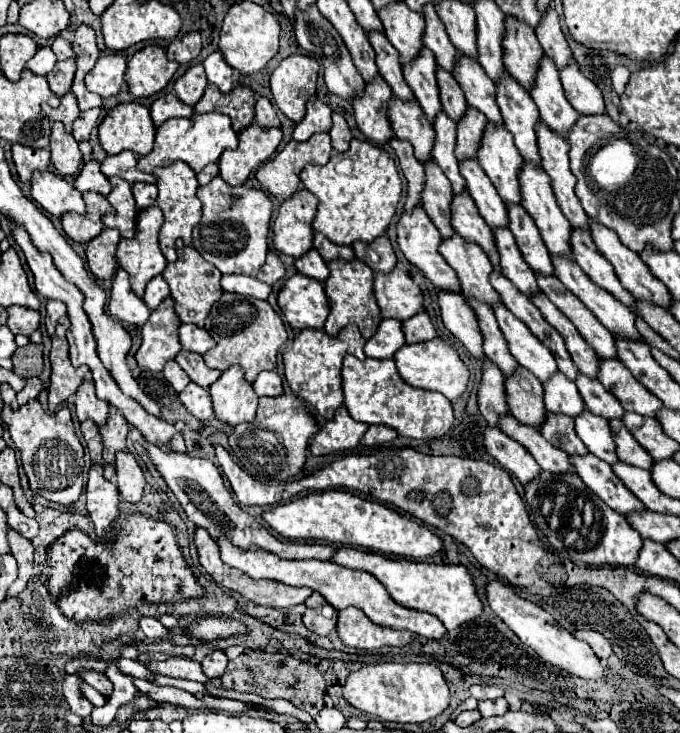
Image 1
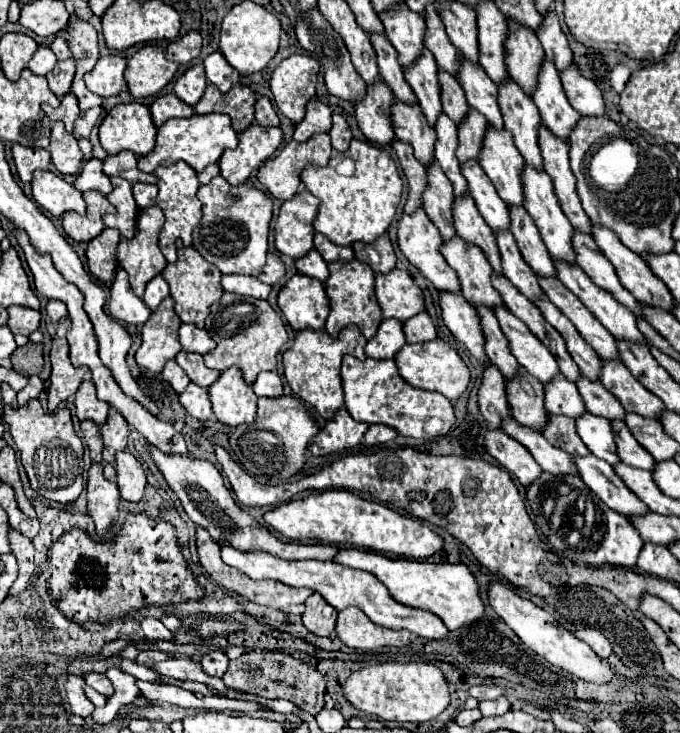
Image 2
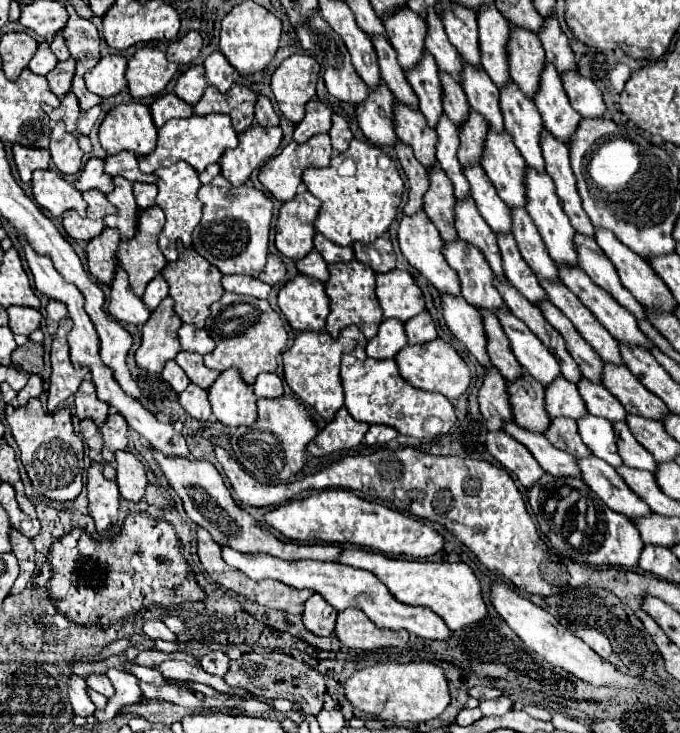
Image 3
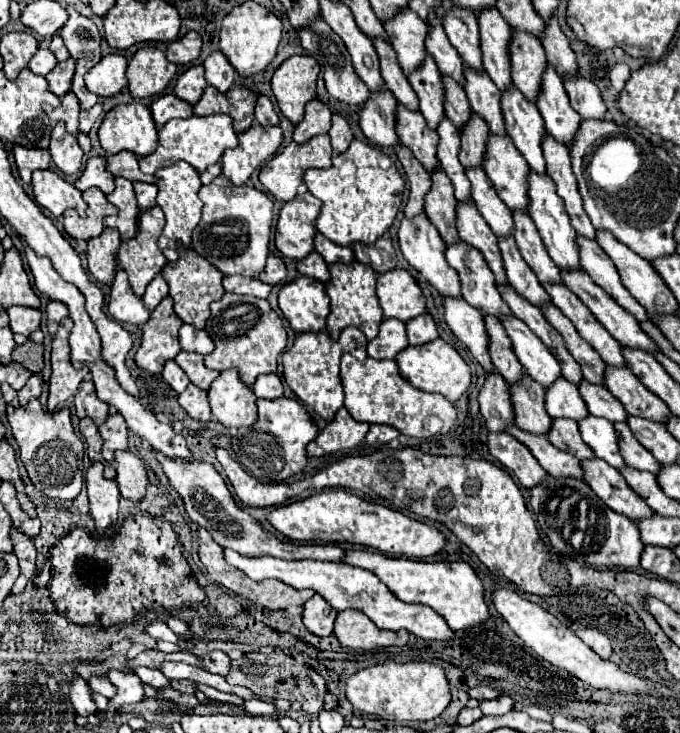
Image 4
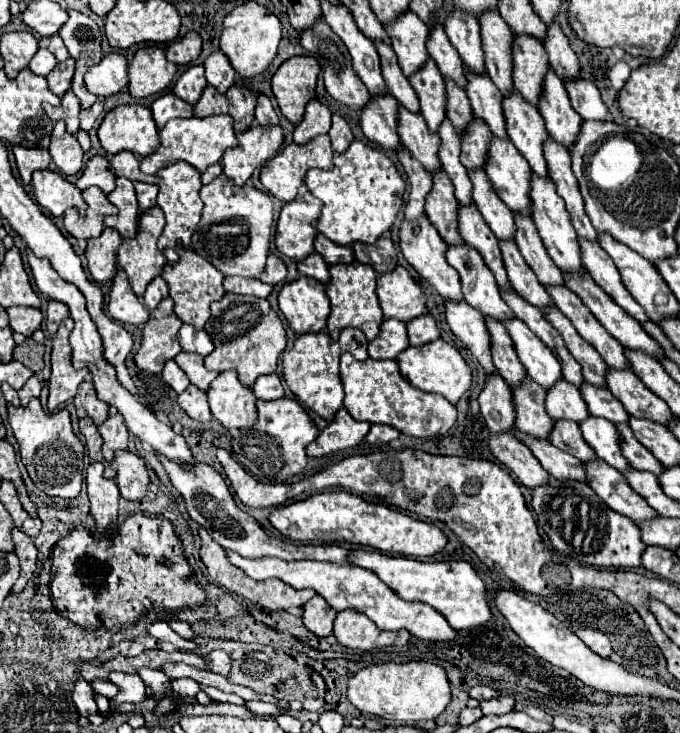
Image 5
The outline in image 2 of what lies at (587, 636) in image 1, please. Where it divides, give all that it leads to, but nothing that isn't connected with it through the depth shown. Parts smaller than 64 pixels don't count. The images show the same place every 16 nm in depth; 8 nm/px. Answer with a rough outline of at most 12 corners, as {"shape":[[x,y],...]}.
{"shape":[[578,630],[584,640],[602,660],[612,654],[612,646],[598,630]]}

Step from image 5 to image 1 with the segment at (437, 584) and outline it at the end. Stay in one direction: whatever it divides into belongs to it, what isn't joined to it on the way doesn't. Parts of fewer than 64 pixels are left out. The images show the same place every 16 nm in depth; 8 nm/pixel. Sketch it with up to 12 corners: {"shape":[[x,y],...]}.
{"shape":[[338,548],[332,562],[374,574],[398,604],[448,630],[484,612],[464,564]]}

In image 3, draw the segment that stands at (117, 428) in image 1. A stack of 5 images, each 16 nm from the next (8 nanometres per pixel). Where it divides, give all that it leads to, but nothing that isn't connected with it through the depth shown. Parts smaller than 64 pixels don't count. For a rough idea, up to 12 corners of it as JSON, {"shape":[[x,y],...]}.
{"shape":[[120,414],[100,426],[104,460],[114,462],[126,450],[128,426]]}

